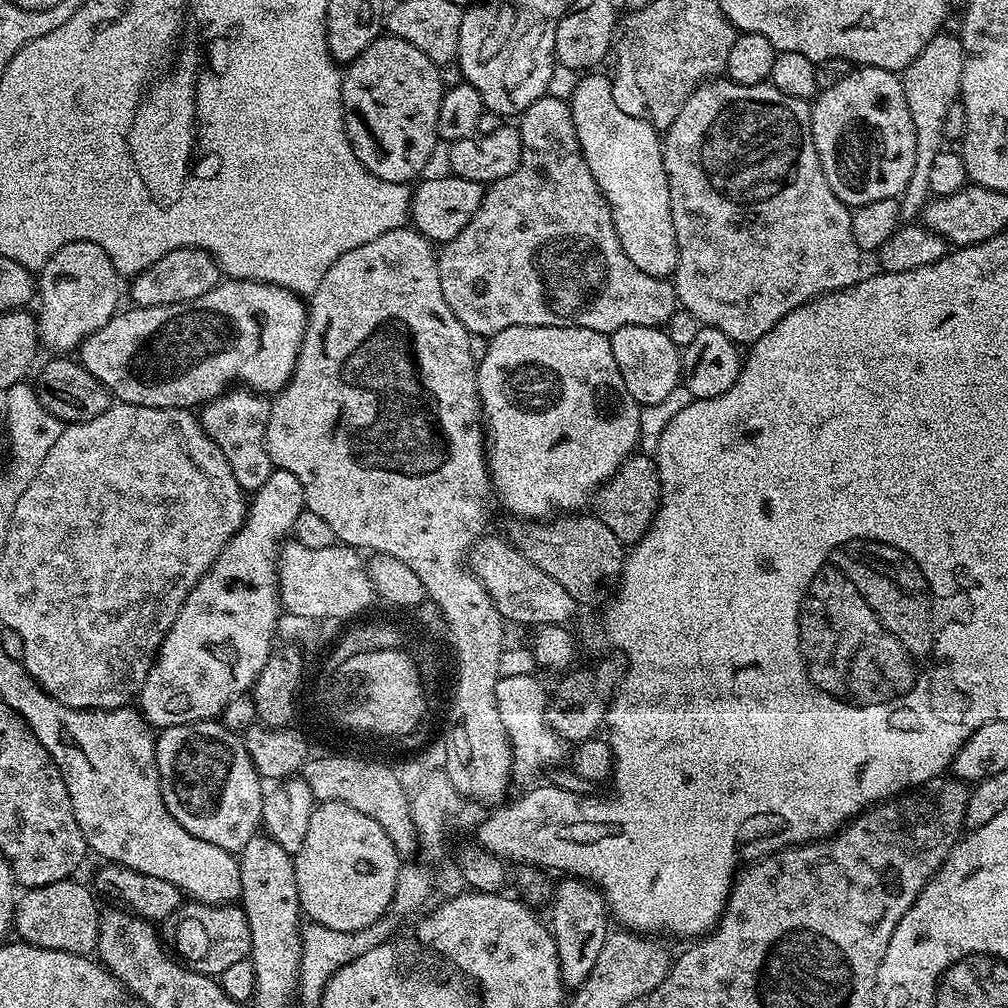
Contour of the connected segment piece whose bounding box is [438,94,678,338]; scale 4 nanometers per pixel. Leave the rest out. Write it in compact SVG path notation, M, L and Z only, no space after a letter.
M545 94L538 98L525 110L518 120L518 131L522 142L522 154L518 166L506 178L498 178L487 185L484 197L474 210L474 218L462 226L462 230L454 239L449 240L438 252L438 278L442 278L442 298L446 298L446 306L462 322L462 326L470 334L491 338L496 333L510 326L526 326L527 328L585 328L611 334L622 326L650 326L658 328L667 325L667 320L678 312L676 285L671 279L646 274L646 270L638 270L630 258L626 258L626 250L622 250L622 242L618 242L618 234L614 230L612 211L598 186L594 182L594 174L590 174L590 166L586 166L586 158L580 149L578 134L572 121L572 106L567 99L559 100L553 94Z

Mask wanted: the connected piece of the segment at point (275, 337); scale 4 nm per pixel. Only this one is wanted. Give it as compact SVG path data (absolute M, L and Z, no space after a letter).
M231 278L217 284L214 290L202 294L202 298L190 298L190 302L163 304L162 306L150 306L149 308L132 306L129 309L129 312L124 312L125 310L117 311L116 315L110 318L110 322L106 322L106 326L90 333L80 343L78 359L80 365L86 370L90 370L90 374L94 374L94 378L98 378L98 382L102 382L102 386L106 386L119 403L150 406L151 408L187 408L192 410L197 406L207 404L216 396L227 392L230 386L236 385L261 394L275 394L281 391L292 377L292 371L300 353L300 343L304 337L304 323L308 320L305 301L297 293L279 288L273 284L260 284L257 280L233 280Z

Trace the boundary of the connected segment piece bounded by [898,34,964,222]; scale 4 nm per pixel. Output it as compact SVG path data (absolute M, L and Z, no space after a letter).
M938 34L926 42L922 54L910 62L910 66L904 69L902 79L904 81L904 93L906 94L906 106L910 106L910 122L914 122L914 174L910 174L910 182L906 182L904 191L900 193L900 218L904 222L912 222L923 213L925 205L928 204L932 191L930 190L930 165L934 157L945 147L946 141L942 122L946 122L946 114L950 106L958 102L960 87L962 86L962 70L964 69L964 44L960 41L959 35L944 36Z

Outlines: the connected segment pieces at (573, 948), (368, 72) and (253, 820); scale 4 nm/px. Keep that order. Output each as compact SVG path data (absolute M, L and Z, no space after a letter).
M579 878L561 880L564 881L557 888L555 885L550 896L550 927L558 950L560 977L565 989L575 990L588 977L590 970L594 970L594 962L598 962L598 954L610 931L610 913L603 896L588 881Z
M381 34L343 73L344 125L358 162L379 180L402 185L415 181L438 145L438 110L445 89L439 67L418 46Z
M219 719L199 720L193 724L179 724L178 726L170 726L169 728L163 729L156 736L156 765L158 766L158 774L160 775L162 798L170 810L170 814L174 814L174 818L183 828L190 830L190 834L194 834L198 838L202 838L206 842L210 842L214 846L218 846L222 850L233 854L240 853L246 846L246 842L250 842L250 838L257 835L258 829L261 827L260 815L262 814L265 794L265 789L263 787L260 788L262 777L257 774L256 767L252 764L252 759L246 750L243 739L237 733L229 730Z

